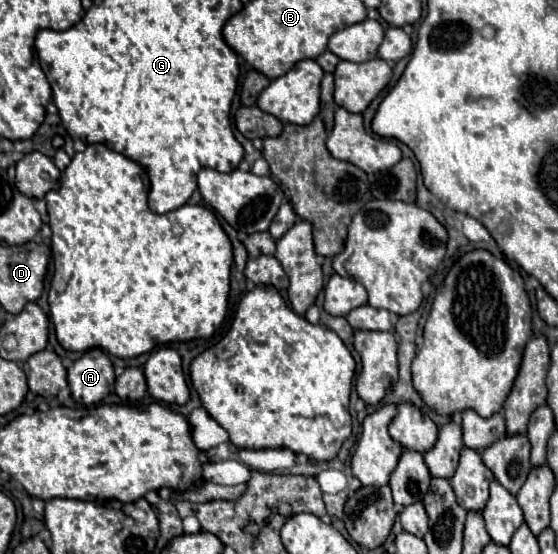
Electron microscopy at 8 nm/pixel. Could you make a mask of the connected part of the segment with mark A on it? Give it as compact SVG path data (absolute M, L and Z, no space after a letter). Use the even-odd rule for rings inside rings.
M92 348L84 352L68 368L68 386L72 398L78 404L98 404L102 402L114 386L114 366L110 358L100 350Z

